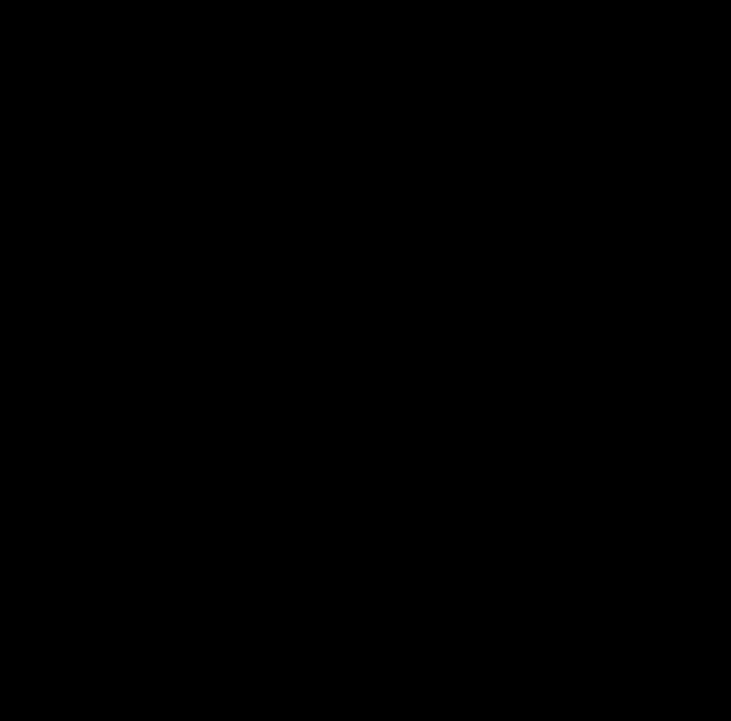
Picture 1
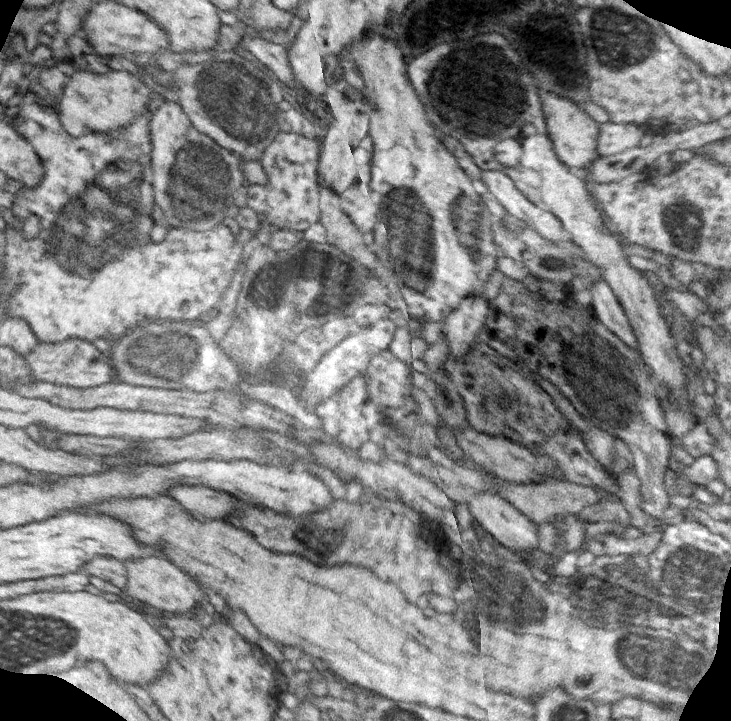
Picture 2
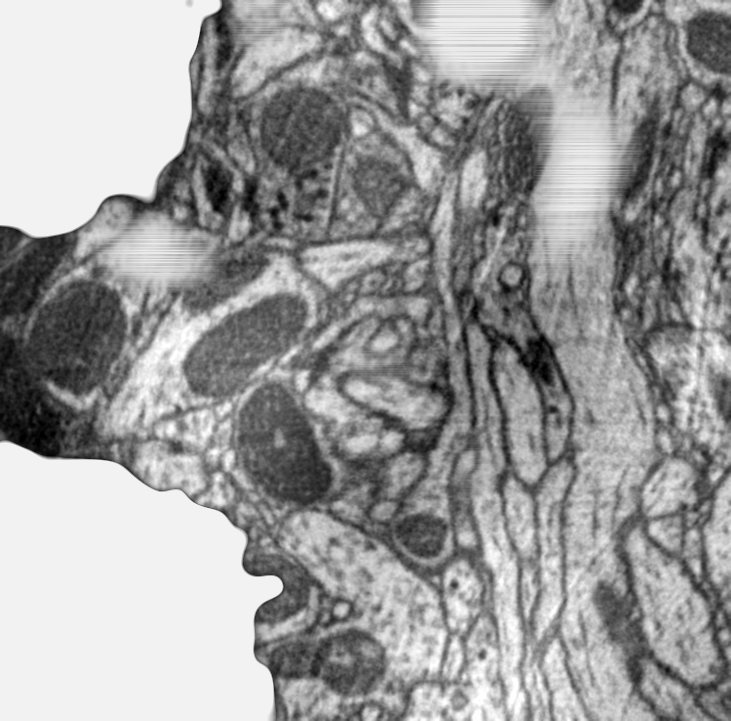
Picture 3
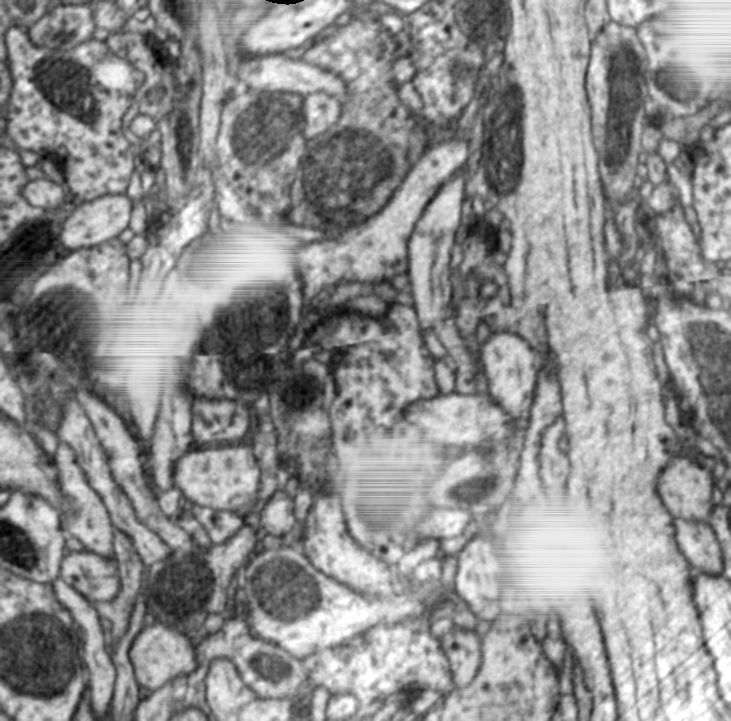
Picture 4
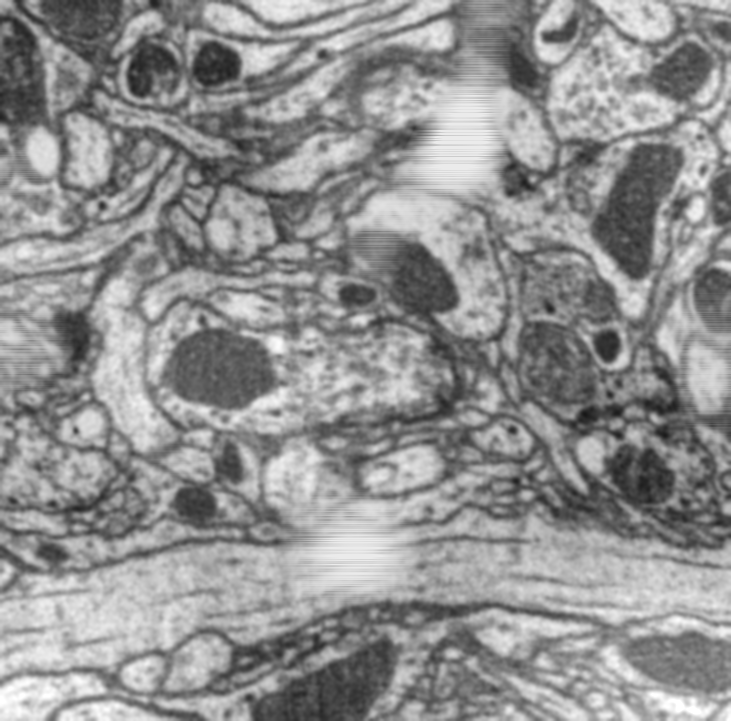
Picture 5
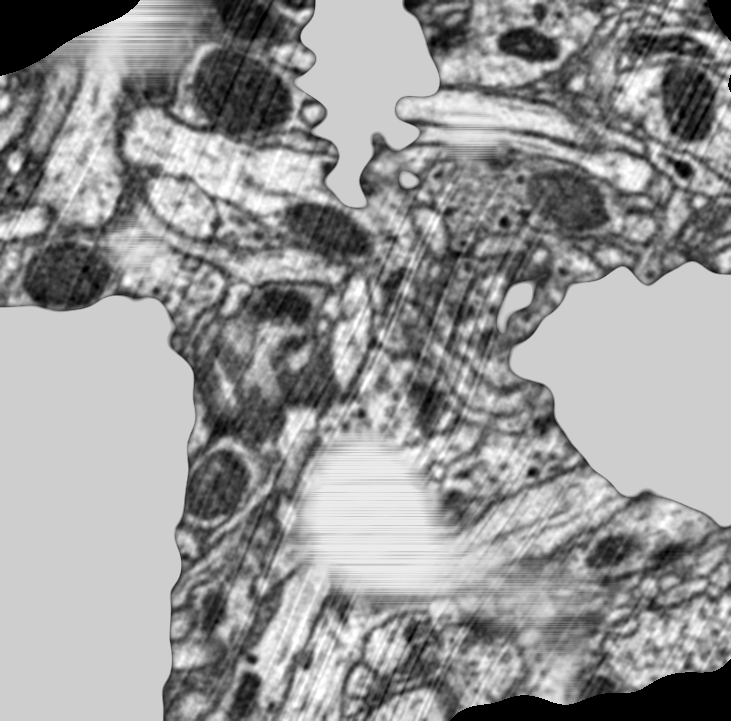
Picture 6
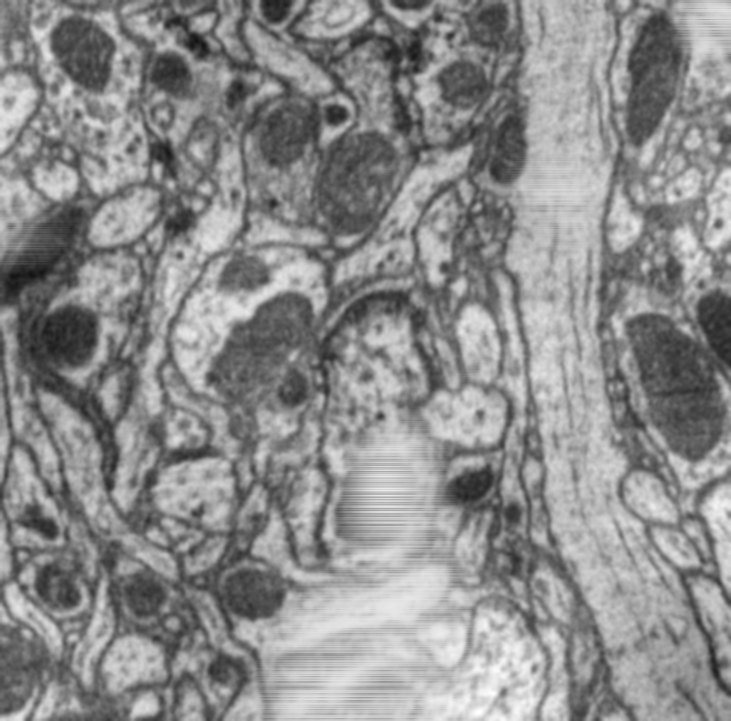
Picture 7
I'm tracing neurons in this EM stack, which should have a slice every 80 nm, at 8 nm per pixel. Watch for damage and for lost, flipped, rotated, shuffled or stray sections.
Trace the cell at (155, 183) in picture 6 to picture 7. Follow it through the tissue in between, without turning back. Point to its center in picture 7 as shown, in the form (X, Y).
(201, 491)

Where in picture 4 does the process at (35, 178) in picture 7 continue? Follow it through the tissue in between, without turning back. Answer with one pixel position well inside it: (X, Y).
(45, 194)

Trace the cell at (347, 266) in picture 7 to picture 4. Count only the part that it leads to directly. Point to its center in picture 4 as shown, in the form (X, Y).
(376, 251)

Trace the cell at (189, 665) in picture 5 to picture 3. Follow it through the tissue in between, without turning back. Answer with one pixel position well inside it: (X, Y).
(670, 491)

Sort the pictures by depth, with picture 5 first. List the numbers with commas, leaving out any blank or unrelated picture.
5, 7, 4, 3, 2, 6

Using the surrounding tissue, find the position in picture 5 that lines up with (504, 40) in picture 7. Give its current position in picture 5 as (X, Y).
(694, 518)

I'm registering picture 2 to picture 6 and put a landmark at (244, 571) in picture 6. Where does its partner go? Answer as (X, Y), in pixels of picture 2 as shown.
(90, 426)

